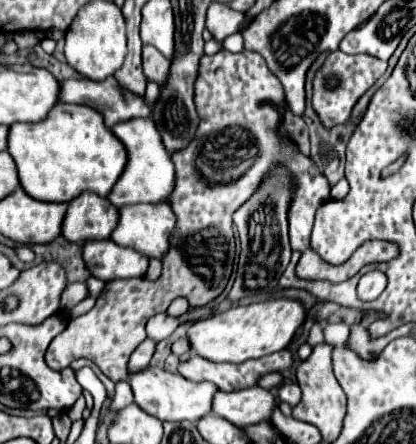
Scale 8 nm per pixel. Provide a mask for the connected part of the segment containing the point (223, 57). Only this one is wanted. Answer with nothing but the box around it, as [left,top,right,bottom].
[46,49,400,381]

